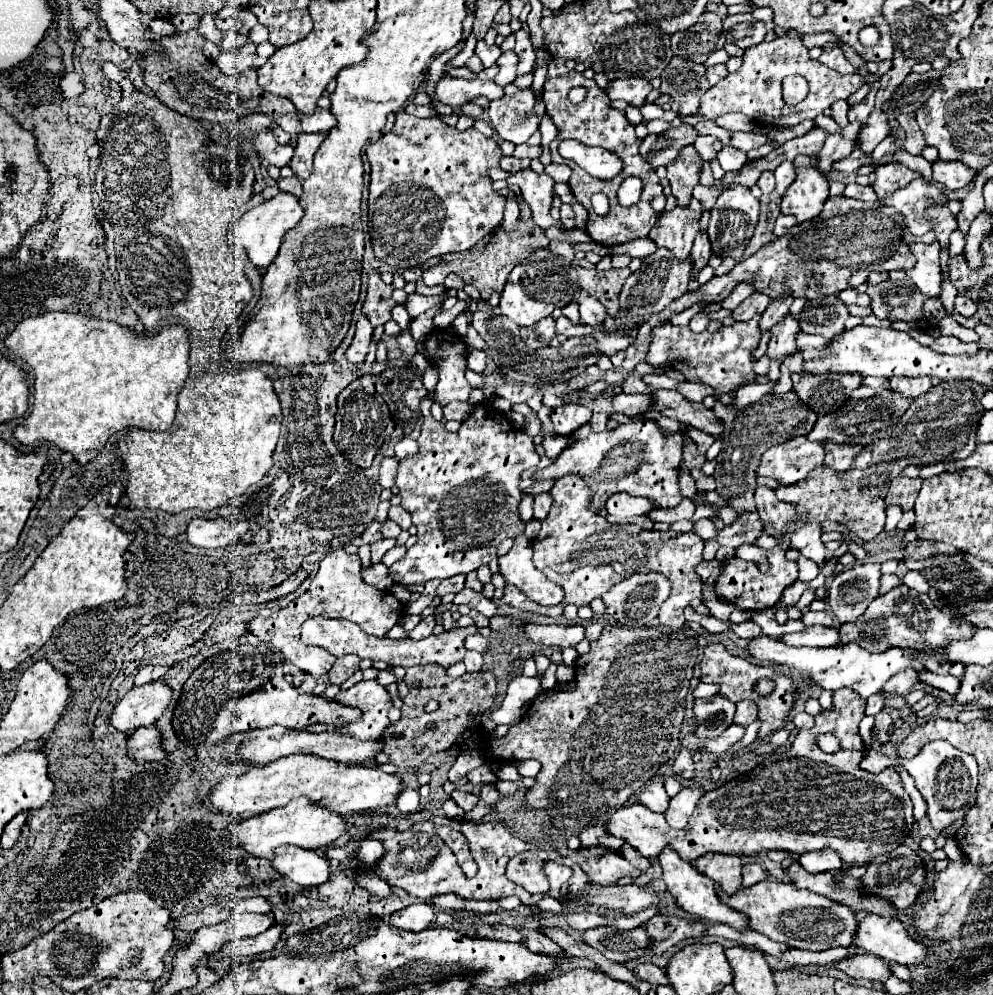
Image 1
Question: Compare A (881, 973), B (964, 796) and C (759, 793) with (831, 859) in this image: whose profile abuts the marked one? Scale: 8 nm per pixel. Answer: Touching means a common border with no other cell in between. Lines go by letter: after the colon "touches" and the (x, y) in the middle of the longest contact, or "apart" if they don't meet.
A: apart
B: apart
C: touches (823, 849)

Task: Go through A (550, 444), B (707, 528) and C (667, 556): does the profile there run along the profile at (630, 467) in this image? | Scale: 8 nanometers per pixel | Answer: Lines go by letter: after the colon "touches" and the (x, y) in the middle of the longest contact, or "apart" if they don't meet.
A: touches (561, 452)
B: apart
C: touches (586, 484)

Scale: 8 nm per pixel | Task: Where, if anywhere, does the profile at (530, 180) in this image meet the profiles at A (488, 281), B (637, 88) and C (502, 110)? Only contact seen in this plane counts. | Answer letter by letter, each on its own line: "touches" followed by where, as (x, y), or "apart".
A: touches (538, 225)
B: apart
C: apart

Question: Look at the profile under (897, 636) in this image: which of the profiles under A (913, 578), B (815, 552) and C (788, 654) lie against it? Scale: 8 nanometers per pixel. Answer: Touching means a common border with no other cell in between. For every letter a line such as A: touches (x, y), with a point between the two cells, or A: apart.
A: touches (913, 589)
B: apart
C: touches (883, 650)

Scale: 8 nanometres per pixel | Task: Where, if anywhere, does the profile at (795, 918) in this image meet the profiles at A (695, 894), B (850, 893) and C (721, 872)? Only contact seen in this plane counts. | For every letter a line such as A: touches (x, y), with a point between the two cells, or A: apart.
A: touches (731, 907)
B: touches (824, 895)
C: touches (728, 893)

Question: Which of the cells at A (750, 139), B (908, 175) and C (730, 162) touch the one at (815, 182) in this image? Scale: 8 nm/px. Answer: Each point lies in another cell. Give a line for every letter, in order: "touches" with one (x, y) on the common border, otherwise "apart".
A: apart
B: apart
C: apart

